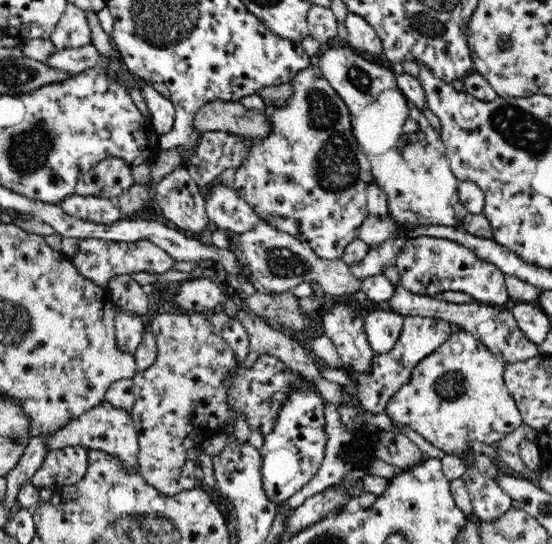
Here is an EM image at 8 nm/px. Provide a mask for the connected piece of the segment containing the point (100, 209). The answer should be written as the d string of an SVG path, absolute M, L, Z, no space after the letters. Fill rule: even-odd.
M75 193L55 204L67 215L93 223L110 224L124 217L115 201L102 197L82 196Z

